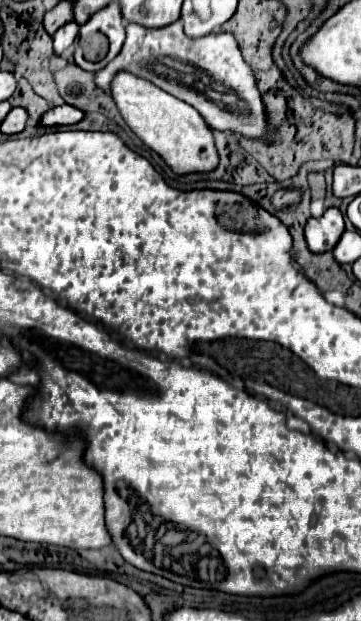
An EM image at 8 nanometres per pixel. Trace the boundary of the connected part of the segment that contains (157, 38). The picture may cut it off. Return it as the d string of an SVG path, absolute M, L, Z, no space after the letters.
M177 20L165 28L143 28L139 24L127 24L127 40L121 52L97 72L97 86L105 92L115 70L129 70L141 78L151 80L175 98L191 104L205 122L215 130L231 130L251 138L261 138L265 132L265 110L255 86L251 68L245 64L235 38L227 32L209 34L191 40L183 32L183 22Z

